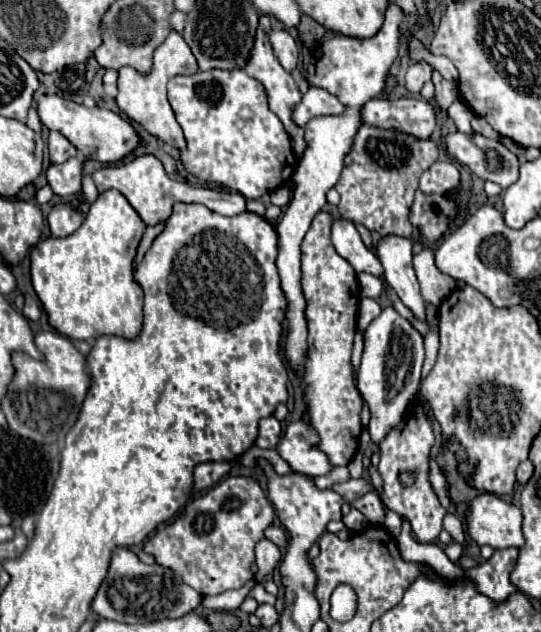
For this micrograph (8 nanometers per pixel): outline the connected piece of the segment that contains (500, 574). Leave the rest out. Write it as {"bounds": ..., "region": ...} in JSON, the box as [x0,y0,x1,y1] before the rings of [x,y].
{"bounds":[468,549,520,601],"region":[[[508,549],[508,551],[494,551],[494,555],[488,561],[482,561],[480,567],[468,569],[468,577],[476,583],[478,591],[488,595],[494,601],[504,601],[512,589],[512,581],[508,581],[512,573],[512,565],[516,565],[516,553],[520,549]]]}

